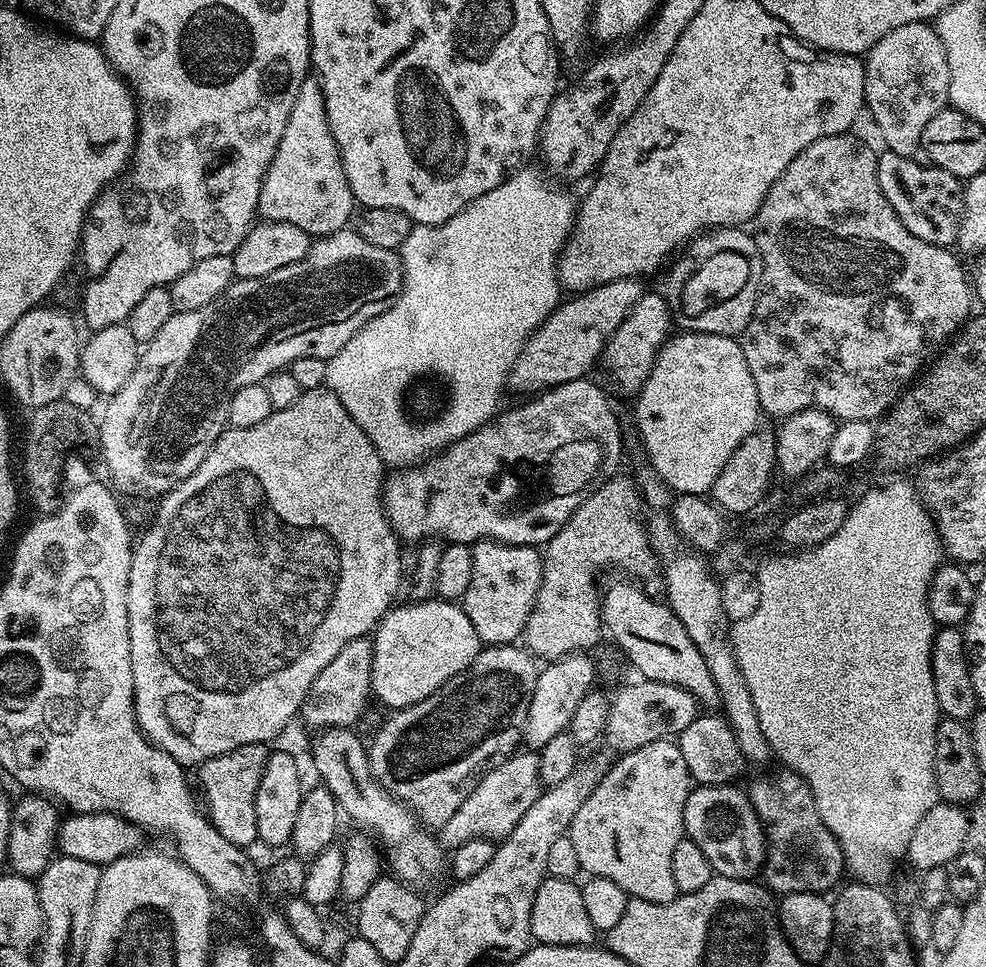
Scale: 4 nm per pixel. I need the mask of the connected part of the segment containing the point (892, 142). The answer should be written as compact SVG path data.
M919 20L906 26L898 26L898 30L890 30L886 38L878 41L867 52L864 60L864 103L867 115L872 115L880 136L884 139L883 147L909 157L915 157L922 147L920 139L922 130L926 130L926 122L934 118L943 108L949 107L948 91L950 90L950 72L946 62L946 54L942 42L938 38L935 27L931 23Z

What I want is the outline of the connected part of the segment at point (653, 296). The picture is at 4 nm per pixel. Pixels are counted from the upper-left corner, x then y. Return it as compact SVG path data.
M645 291L636 305L630 310L628 317L614 330L602 353L602 364L608 367L610 375L624 392L635 394L646 382L650 370L656 361L660 348L667 342L672 328L672 312L668 304L656 292Z

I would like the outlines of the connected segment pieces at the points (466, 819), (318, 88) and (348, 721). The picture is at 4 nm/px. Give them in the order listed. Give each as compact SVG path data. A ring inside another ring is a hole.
M520 750L508 757L500 764L496 764L479 780L474 790L454 810L454 814L438 830L438 840L445 849L451 850L462 846L462 842L470 842L474 838L482 838L499 842L518 826L518 821L542 791L538 766L539 755L532 750Z
M310 74L302 82L302 86L298 86L298 95L294 97L290 119L286 121L286 130L282 130L282 142L278 142L278 150L274 150L274 158L264 175L262 194L258 198L258 212L265 221L290 222L290 226L306 230L313 238L347 229L353 219L354 201L350 182L346 182L346 170L342 166L340 151L330 134L322 86L315 75Z
M368 638L348 640L338 654L330 658L330 662L324 664L322 671L316 673L314 686L310 686L308 697L304 700L302 720L305 720L315 730L325 728L346 728L355 725L355 720L364 712L368 700L372 696L372 642Z

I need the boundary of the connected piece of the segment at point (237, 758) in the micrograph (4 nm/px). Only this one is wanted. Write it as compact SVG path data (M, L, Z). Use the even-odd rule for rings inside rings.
M247 744L199 765L200 788L204 791L205 802L208 803L206 815L218 834L226 838L226 842L241 846L257 843L254 798L258 794L258 782L262 782L262 770L268 761L268 753L269 749L265 745Z

